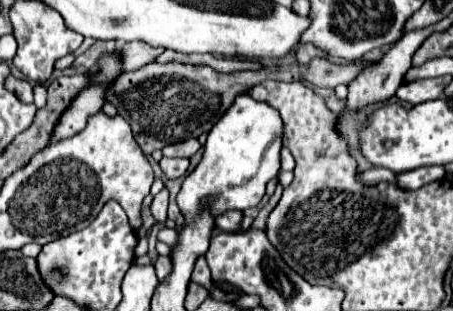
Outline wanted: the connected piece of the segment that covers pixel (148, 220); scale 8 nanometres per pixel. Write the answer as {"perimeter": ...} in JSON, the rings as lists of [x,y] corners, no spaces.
{"perimeter":[[[149,194],[144,198],[142,202],[141,218],[143,222],[141,227],[136,231],[138,238],[142,238],[145,232],[156,223],[156,220],[150,213],[150,205],[152,203],[152,200],[153,196]]]}

